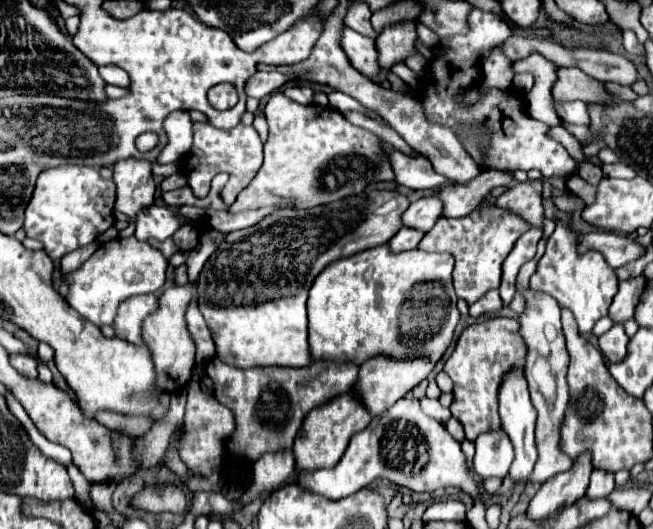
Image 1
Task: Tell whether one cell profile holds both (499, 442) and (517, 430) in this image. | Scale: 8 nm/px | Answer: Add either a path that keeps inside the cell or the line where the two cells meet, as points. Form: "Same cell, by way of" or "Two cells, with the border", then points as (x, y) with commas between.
Two cells, with the border (501, 429), (510, 437), (515, 450), (515, 458), (510, 466), (508, 478)

